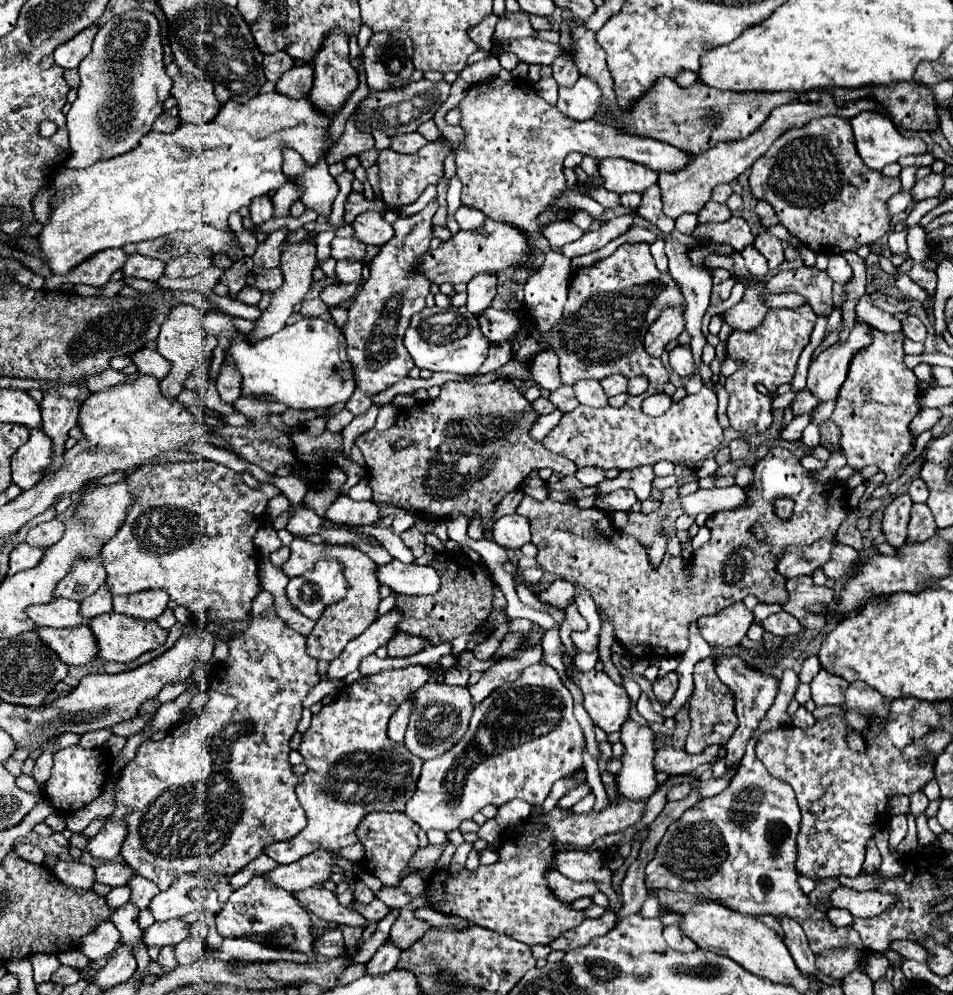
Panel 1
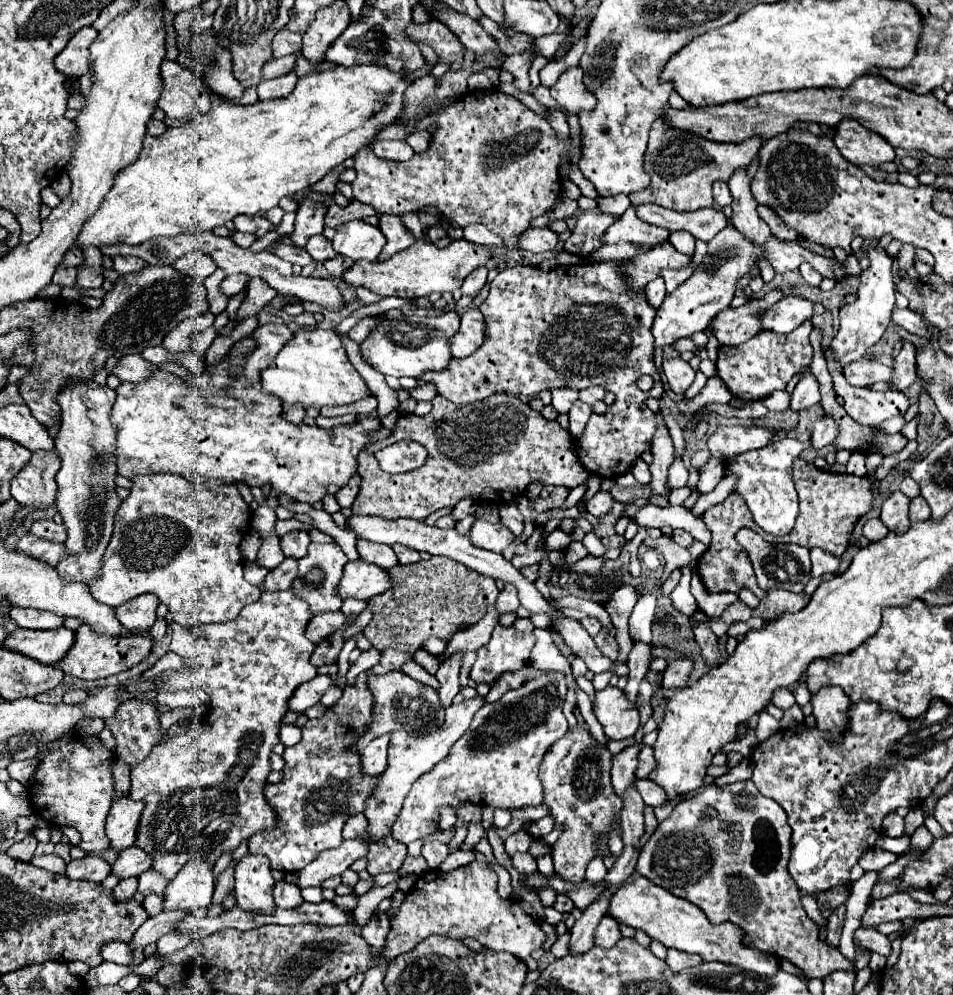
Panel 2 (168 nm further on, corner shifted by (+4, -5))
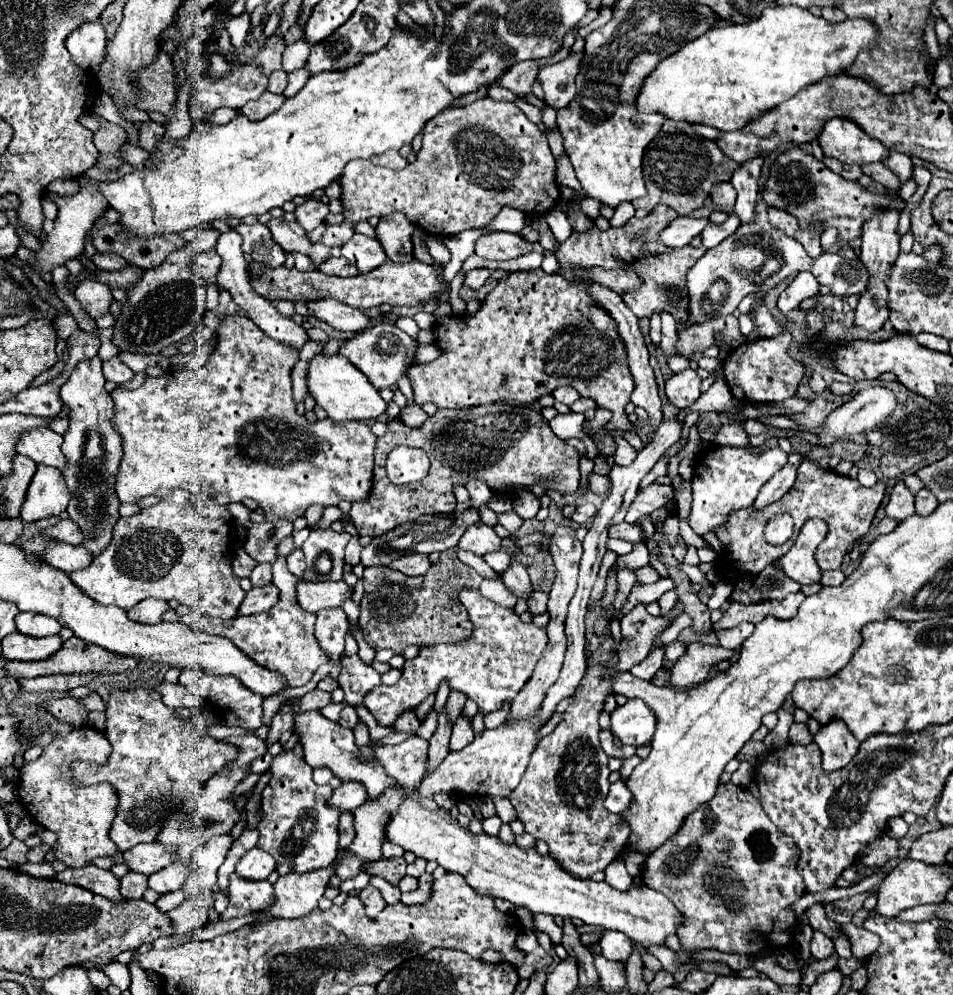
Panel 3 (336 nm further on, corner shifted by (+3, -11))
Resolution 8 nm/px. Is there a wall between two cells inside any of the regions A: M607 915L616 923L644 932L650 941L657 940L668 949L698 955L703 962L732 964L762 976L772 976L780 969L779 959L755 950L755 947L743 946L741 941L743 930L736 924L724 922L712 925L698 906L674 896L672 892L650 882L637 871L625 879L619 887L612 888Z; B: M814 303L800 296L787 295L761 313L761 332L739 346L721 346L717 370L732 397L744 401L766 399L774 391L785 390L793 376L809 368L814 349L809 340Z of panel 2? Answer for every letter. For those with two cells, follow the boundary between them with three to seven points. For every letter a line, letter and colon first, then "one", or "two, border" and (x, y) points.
A: one
B: two, border (810, 321), (806, 320), (786, 332), (777, 332), (769, 329), (761, 330)

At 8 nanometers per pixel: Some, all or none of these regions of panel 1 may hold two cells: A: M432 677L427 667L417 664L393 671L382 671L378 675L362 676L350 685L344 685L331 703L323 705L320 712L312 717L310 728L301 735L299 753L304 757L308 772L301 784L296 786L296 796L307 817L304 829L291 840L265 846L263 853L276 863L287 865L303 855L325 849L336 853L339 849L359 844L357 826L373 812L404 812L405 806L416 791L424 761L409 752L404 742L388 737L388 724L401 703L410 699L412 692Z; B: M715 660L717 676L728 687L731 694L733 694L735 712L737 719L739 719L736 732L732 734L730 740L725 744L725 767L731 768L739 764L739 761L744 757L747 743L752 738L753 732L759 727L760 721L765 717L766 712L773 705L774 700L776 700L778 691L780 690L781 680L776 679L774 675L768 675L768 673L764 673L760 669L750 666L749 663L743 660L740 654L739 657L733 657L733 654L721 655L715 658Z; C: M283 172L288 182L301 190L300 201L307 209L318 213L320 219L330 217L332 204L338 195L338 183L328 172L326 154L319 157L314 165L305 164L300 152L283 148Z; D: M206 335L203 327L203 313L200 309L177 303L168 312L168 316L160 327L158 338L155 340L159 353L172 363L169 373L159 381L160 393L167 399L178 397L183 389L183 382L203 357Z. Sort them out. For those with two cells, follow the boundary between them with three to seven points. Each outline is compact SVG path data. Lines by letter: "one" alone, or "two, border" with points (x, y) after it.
A: one
B: one
C: one
D: one

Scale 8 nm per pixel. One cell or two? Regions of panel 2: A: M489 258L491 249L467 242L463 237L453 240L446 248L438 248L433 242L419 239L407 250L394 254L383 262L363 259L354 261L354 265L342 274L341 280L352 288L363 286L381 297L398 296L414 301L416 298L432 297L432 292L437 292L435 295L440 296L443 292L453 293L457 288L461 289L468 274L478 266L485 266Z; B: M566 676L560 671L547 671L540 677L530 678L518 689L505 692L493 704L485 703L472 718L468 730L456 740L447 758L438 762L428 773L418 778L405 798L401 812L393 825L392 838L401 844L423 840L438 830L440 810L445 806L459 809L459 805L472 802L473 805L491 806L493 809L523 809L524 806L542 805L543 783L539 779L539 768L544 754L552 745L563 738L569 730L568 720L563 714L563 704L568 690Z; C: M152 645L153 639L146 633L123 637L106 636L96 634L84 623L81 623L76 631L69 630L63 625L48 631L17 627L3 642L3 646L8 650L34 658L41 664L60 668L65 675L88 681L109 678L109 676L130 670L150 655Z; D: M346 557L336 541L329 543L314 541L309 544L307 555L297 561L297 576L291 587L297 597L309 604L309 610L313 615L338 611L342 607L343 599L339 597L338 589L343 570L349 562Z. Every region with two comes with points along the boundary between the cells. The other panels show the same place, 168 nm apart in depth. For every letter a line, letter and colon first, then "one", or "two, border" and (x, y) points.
A: one
B: one
C: two, border (75, 631), (70, 648), (53, 665)
D: one

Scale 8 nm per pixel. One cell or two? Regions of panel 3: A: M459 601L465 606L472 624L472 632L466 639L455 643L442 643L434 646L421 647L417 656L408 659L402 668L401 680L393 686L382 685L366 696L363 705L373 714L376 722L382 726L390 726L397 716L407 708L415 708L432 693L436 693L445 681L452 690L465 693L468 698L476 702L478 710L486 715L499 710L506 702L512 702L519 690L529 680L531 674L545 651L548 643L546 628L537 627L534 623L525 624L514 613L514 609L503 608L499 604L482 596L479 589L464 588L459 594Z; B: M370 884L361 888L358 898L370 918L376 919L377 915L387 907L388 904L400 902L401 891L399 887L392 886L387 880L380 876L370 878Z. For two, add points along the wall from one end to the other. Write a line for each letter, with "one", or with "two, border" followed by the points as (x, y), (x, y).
A: one
B: two, border (370, 882), (380, 892), (383, 900), (388, 903)

